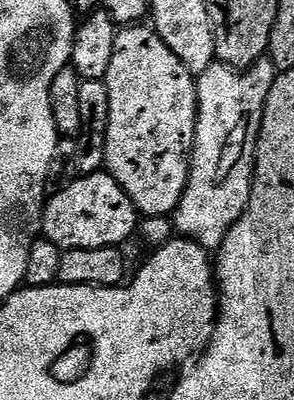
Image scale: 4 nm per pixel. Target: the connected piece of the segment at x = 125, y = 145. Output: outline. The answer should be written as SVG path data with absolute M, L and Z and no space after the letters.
M132 24L122 27L115 35L113 60L109 60L109 72L105 81L107 91L109 92L109 124L107 125L107 139L103 149L106 173L115 177L117 184L129 196L129 200L140 215L149 218L174 215L177 204L183 195L183 190L187 187L187 173L191 170L191 148L195 145L195 118L199 115L199 96L196 79L187 71L185 64L181 64L181 60L177 60L177 56L173 56L173 52L169 52L165 40L161 40L161 36L155 33L150 25Z

